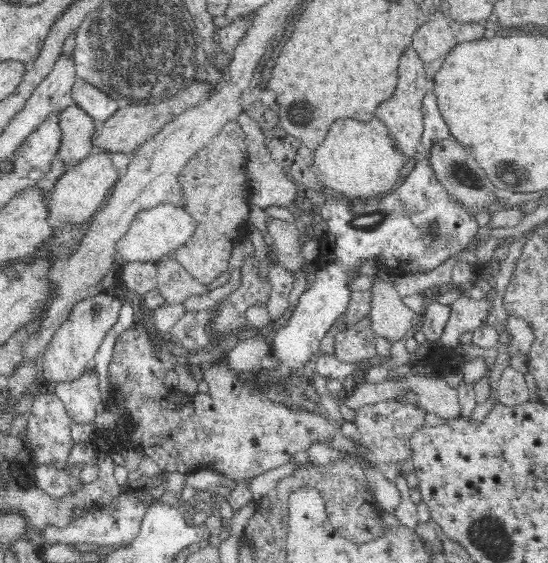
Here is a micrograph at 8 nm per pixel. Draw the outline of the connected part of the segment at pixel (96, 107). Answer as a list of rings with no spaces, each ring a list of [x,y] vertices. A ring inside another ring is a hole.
[[[80,78],[72,85],[71,94],[73,103],[94,119],[106,120],[121,106],[117,100]]]

